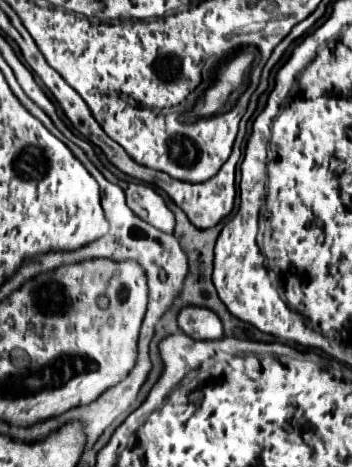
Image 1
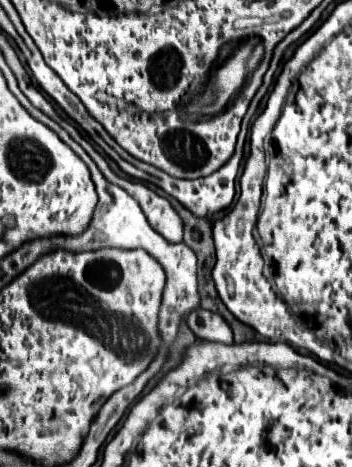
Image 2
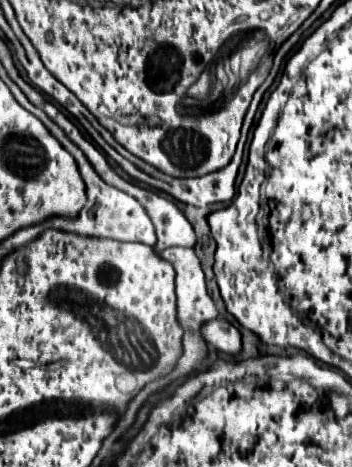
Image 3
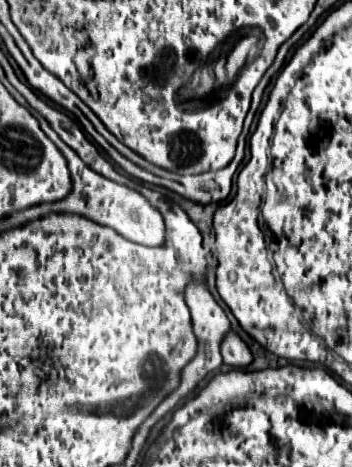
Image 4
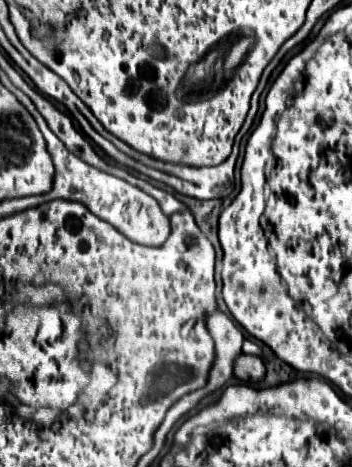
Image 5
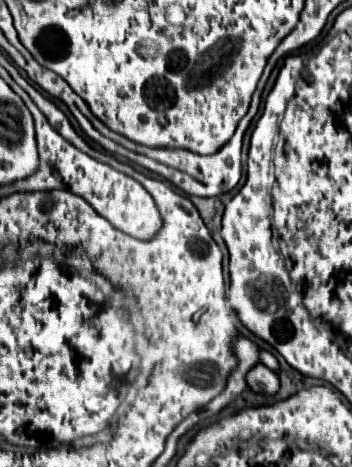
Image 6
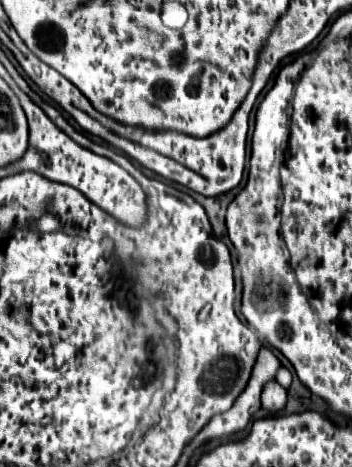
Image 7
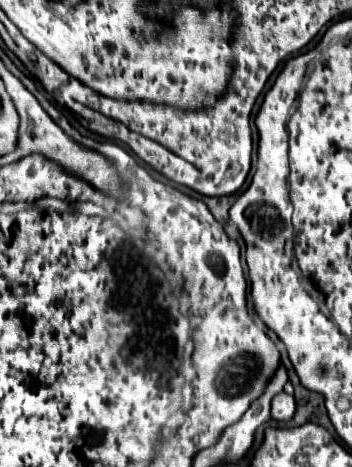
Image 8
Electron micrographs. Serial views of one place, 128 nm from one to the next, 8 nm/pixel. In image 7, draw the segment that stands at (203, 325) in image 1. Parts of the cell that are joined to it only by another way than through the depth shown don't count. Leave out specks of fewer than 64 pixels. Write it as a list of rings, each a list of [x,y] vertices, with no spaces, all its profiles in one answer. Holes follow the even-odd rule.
[[[270,380],[262,388],[262,406],[270,412],[282,410],[286,404],[286,388],[282,388],[276,380]]]

